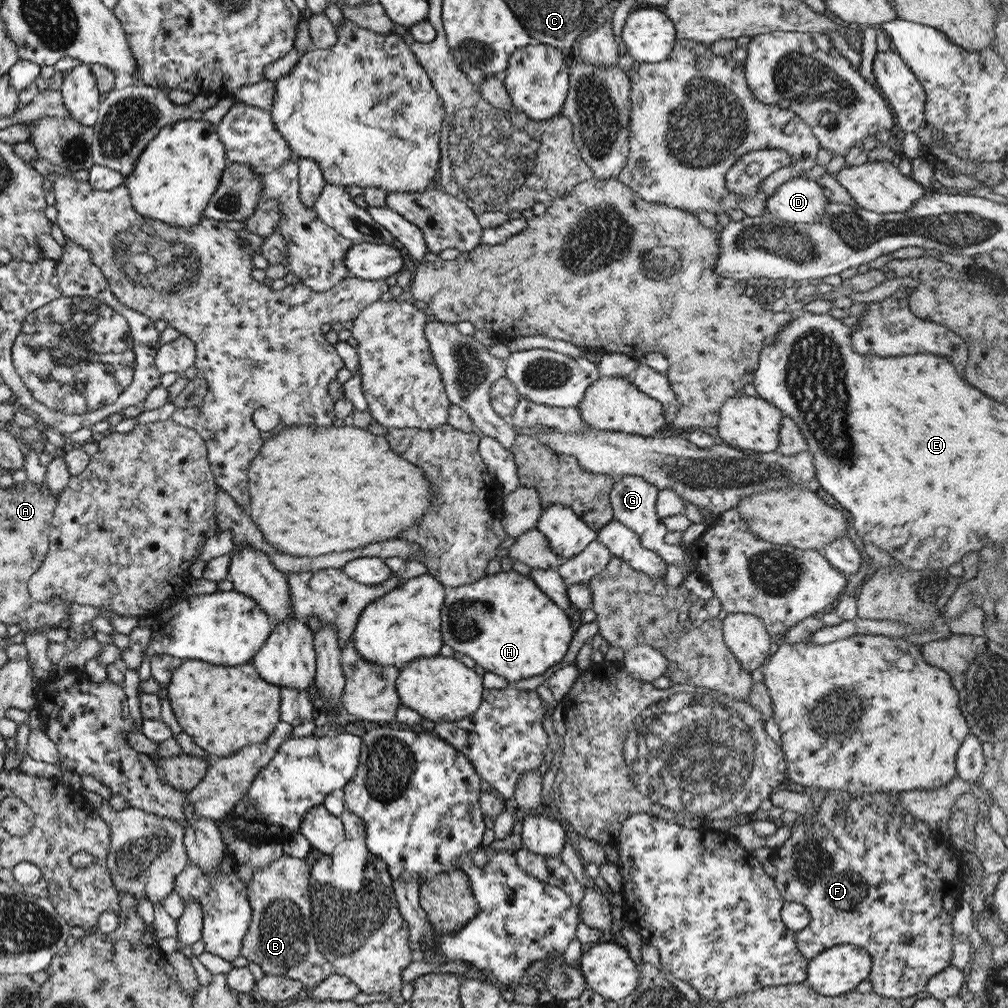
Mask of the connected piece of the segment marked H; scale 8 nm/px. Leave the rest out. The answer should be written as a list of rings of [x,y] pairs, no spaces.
[[[517,570],[485,575],[463,586],[446,587],[445,598],[439,610],[439,630],[442,644],[447,644],[465,656],[469,656],[485,672],[493,672],[513,684],[530,676],[537,676],[559,663],[573,636],[571,622],[567,614],[557,606],[529,578]]]

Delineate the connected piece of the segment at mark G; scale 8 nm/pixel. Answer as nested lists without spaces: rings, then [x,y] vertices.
[[[621,476],[616,479],[609,492],[609,502],[612,508],[612,516],[614,520],[619,521],[623,526],[627,526],[629,530],[633,530],[638,536],[640,545],[647,550],[653,550],[661,557],[667,565],[679,566],[688,574],[696,572],[690,555],[683,551],[679,544],[669,545],[663,543],[663,536],[667,533],[667,529],[655,511],[655,498],[658,490],[651,484],[645,483],[643,478],[639,476]]]

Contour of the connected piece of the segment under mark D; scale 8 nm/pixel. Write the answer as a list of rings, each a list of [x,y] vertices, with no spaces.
[[[795,177],[779,185],[773,194],[765,200],[765,213],[772,215],[776,222],[783,221],[791,223],[803,223],[807,228],[815,223],[818,224],[824,212],[824,205],[827,200],[823,194],[821,184],[815,180],[809,180],[805,177]]]

